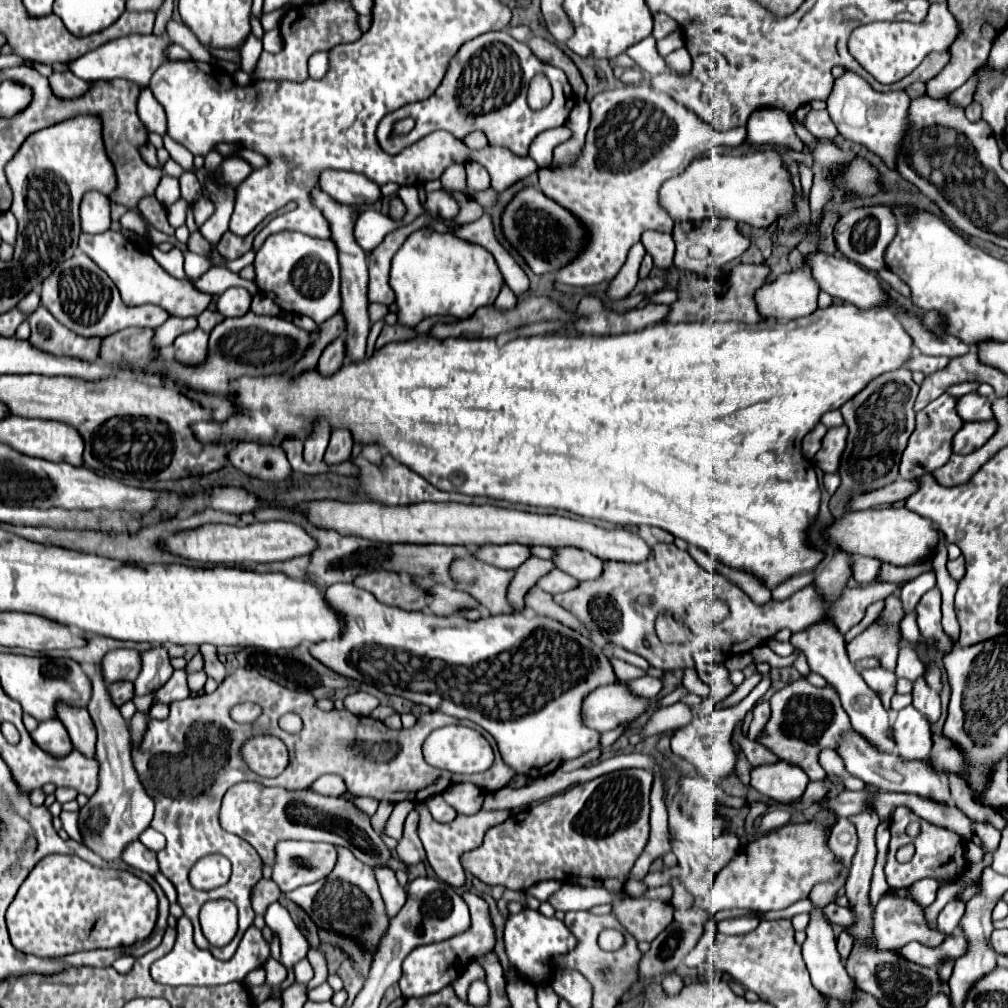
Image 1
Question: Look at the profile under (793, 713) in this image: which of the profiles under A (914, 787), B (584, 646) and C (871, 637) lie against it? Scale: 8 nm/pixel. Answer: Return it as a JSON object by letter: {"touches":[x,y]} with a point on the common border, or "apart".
{"A":{"touches":[840,737]},"B":"apart","C":"apart"}

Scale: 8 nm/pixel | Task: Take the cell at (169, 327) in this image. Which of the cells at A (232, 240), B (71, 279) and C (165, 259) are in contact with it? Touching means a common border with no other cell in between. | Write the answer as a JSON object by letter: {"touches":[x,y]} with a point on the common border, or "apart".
{"A":"apart","B":{"touches":[163,322]},"C":"apart"}

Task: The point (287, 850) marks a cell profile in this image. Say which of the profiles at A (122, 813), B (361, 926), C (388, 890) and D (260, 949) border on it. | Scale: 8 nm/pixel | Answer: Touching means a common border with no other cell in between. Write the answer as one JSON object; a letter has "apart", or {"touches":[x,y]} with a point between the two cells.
{"A":"apart","B":{"touches":[322,877]},"C":"apart","D":"apart"}

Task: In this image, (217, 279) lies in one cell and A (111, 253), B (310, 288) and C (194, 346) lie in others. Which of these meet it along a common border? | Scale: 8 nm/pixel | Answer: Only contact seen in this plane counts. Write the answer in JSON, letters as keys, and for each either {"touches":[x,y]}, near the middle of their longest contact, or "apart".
{"A":{"touches":[201,290]},"B":{"touches":[256,286]},"C":"apart"}

